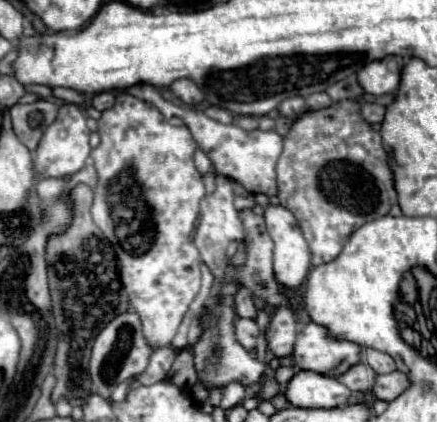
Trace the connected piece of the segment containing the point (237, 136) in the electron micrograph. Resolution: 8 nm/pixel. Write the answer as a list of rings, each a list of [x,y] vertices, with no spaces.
[[[148,83],[132,85],[132,87],[126,89],[126,93],[134,95],[138,99],[144,99],[148,103],[154,103],[166,119],[170,119],[174,115],[180,117],[186,123],[186,127],[190,129],[190,133],[196,141],[196,147],[202,149],[208,155],[208,159],[212,161],[216,175],[230,177],[230,179],[242,183],[246,187],[246,191],[254,193],[254,195],[256,193],[276,195],[276,163],[278,163],[278,157],[282,153],[282,137],[276,131],[262,131],[262,129],[244,131],[236,125],[224,125],[220,121],[214,121],[214,119],[206,117],[202,109],[180,107],[172,101],[164,101],[160,91],[154,85],[148,85]]]

